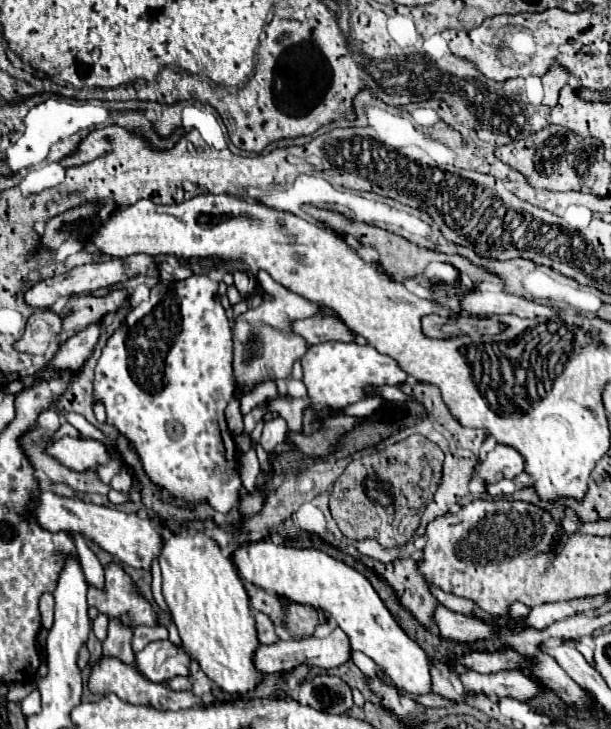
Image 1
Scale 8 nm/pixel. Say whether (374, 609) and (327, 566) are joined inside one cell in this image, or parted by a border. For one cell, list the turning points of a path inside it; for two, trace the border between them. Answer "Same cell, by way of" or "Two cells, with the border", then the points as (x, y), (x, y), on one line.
Same cell, by way of (370, 607)

